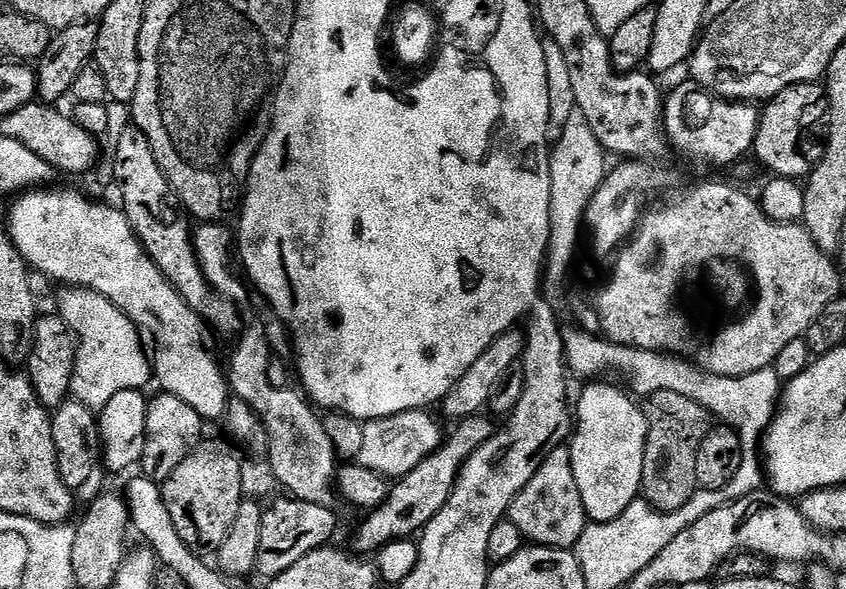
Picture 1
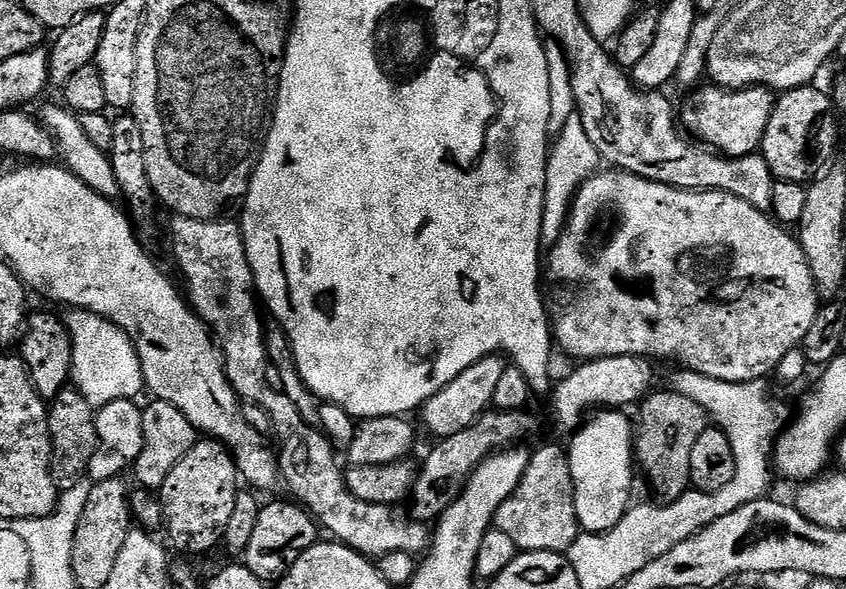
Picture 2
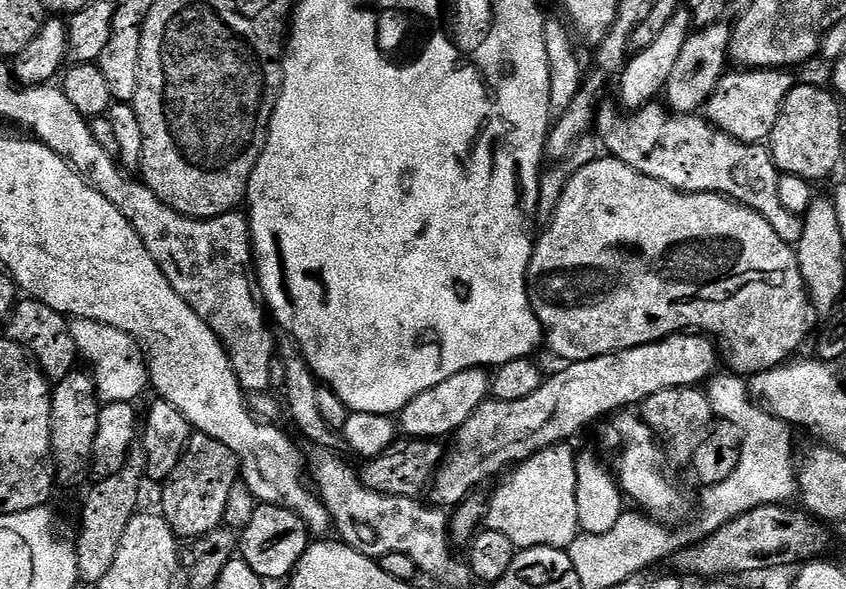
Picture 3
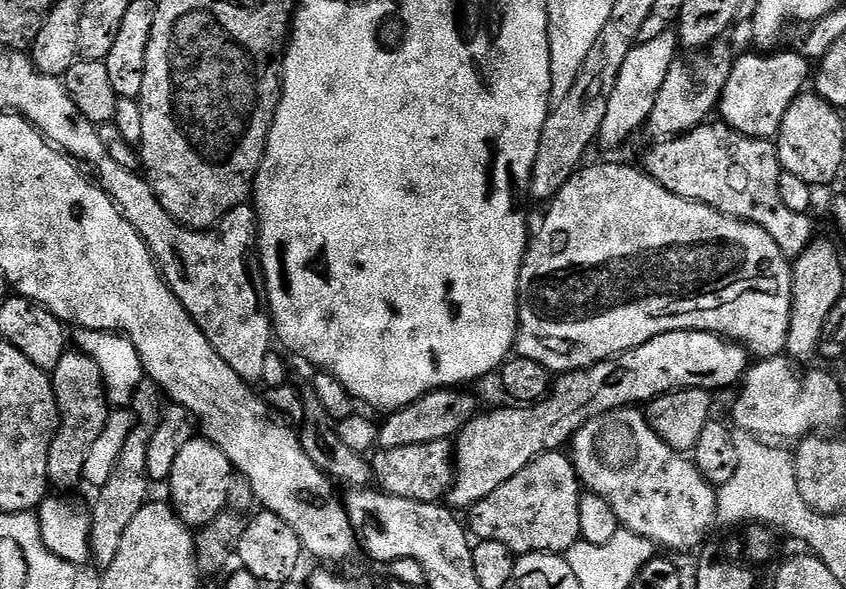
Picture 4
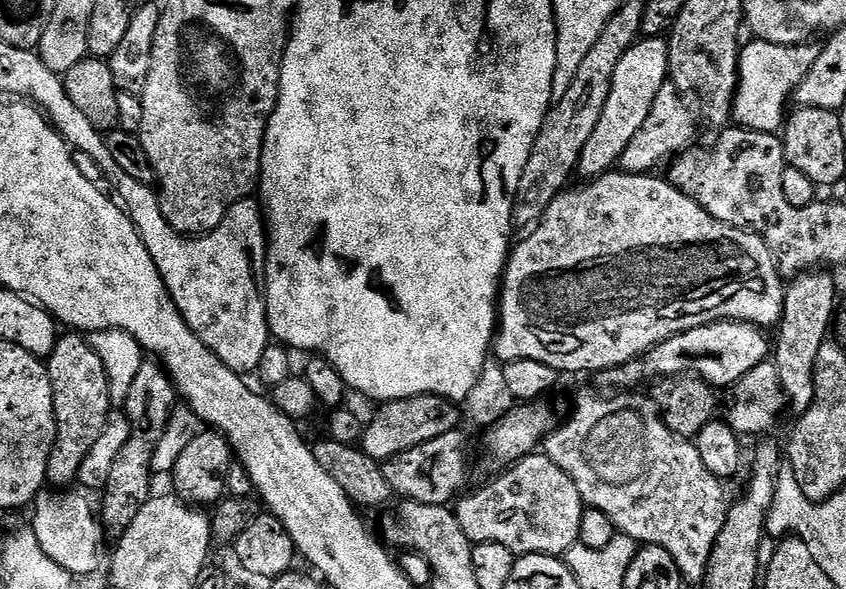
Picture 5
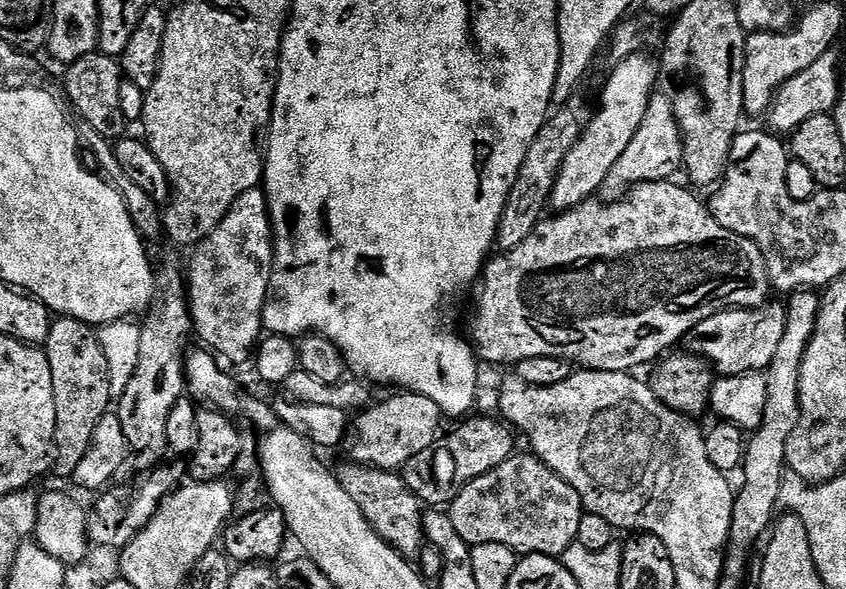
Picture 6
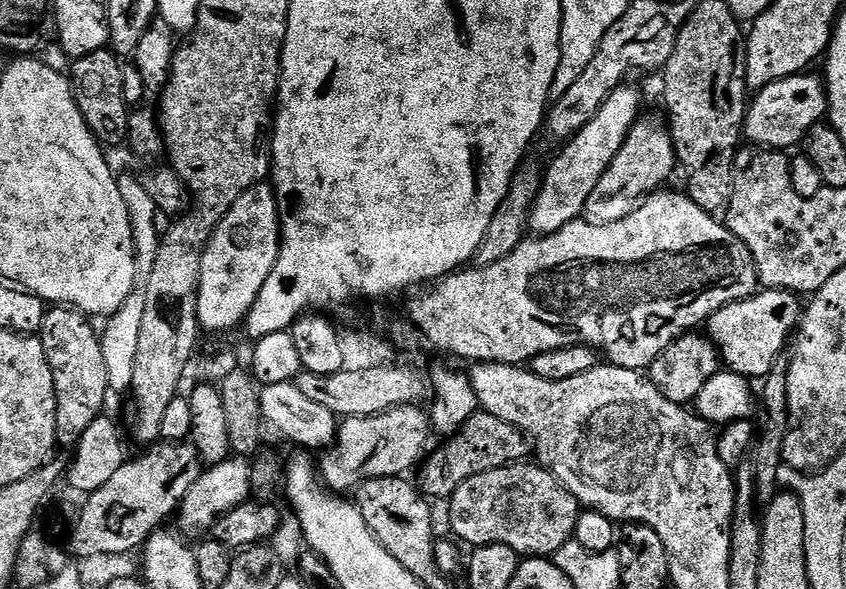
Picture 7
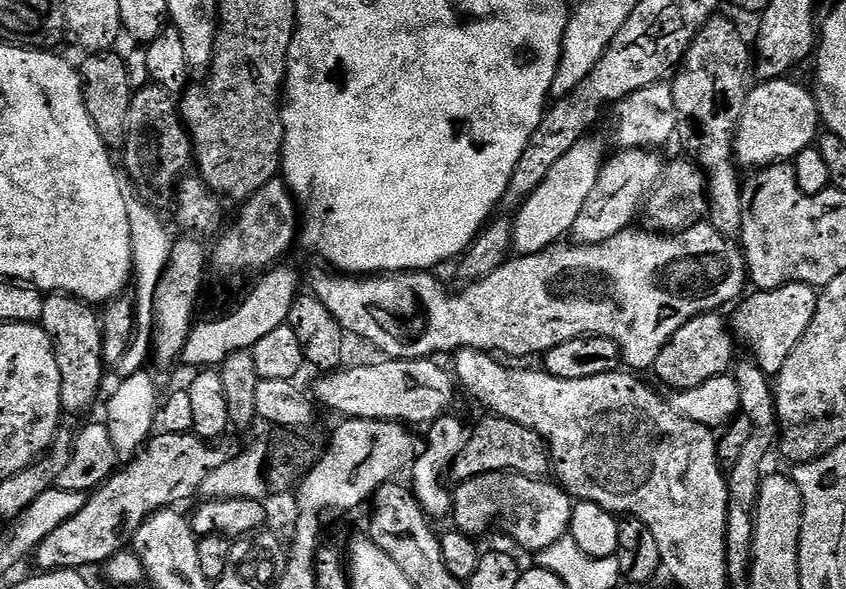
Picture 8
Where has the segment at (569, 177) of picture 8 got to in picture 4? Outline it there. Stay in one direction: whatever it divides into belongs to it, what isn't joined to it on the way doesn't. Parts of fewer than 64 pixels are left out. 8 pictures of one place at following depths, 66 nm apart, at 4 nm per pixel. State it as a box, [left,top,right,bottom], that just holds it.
[599,31,678,148]

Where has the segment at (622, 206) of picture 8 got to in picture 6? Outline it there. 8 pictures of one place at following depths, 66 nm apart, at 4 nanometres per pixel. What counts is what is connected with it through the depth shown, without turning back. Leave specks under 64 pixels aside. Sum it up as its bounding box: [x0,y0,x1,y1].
[599,95,684,198]

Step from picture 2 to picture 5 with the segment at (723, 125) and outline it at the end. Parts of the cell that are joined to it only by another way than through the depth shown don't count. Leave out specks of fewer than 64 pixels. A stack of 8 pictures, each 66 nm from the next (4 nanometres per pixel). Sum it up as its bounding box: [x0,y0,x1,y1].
[732,38,821,134]

